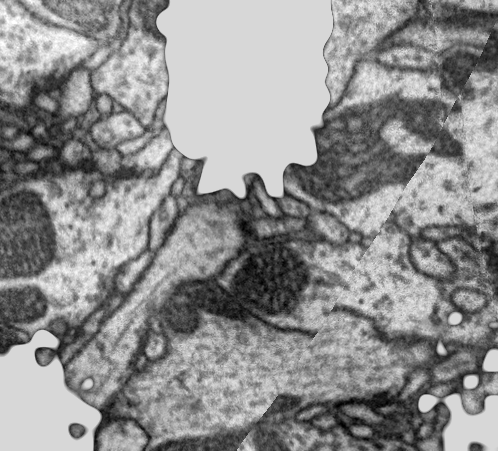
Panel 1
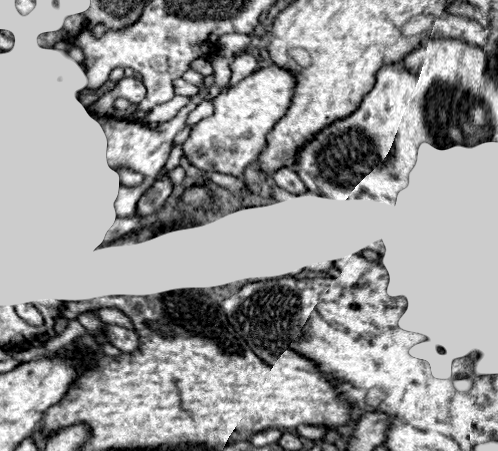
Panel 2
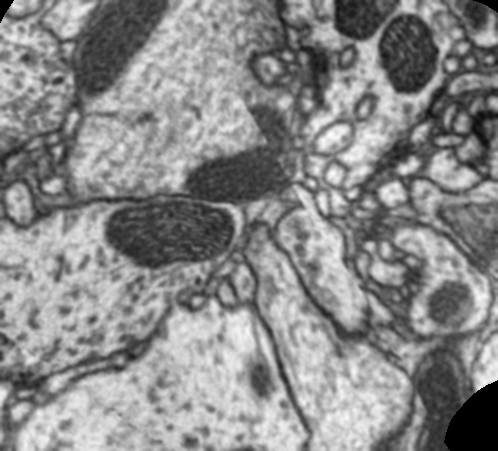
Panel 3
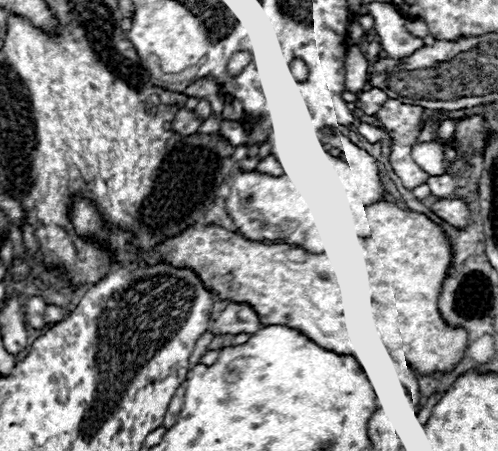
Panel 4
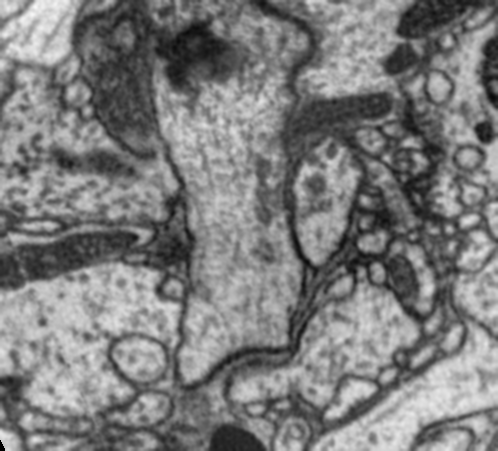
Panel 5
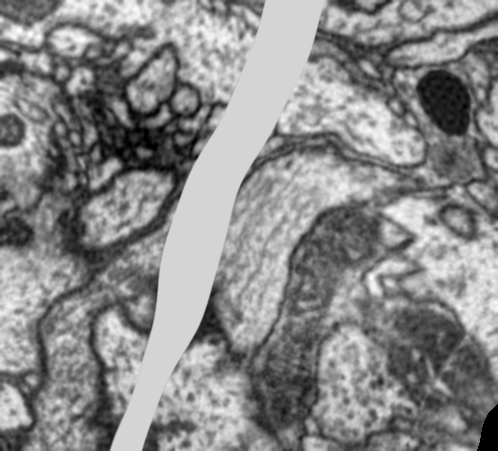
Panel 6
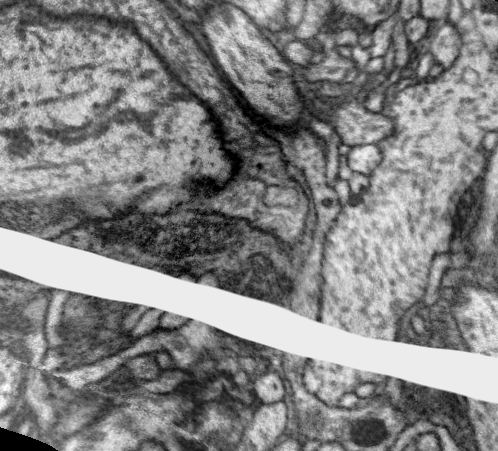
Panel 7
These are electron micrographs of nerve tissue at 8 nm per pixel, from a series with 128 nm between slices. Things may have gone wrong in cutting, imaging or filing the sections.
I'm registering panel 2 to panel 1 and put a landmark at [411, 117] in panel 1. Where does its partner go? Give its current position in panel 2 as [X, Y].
[441, 120]

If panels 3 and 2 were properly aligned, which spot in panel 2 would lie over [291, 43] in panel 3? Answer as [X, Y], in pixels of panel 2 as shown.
[70, 322]

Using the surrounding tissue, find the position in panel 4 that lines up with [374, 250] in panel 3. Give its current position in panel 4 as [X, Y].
[405, 155]

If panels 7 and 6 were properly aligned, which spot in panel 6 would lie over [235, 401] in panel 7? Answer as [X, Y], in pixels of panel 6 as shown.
[458, 243]

